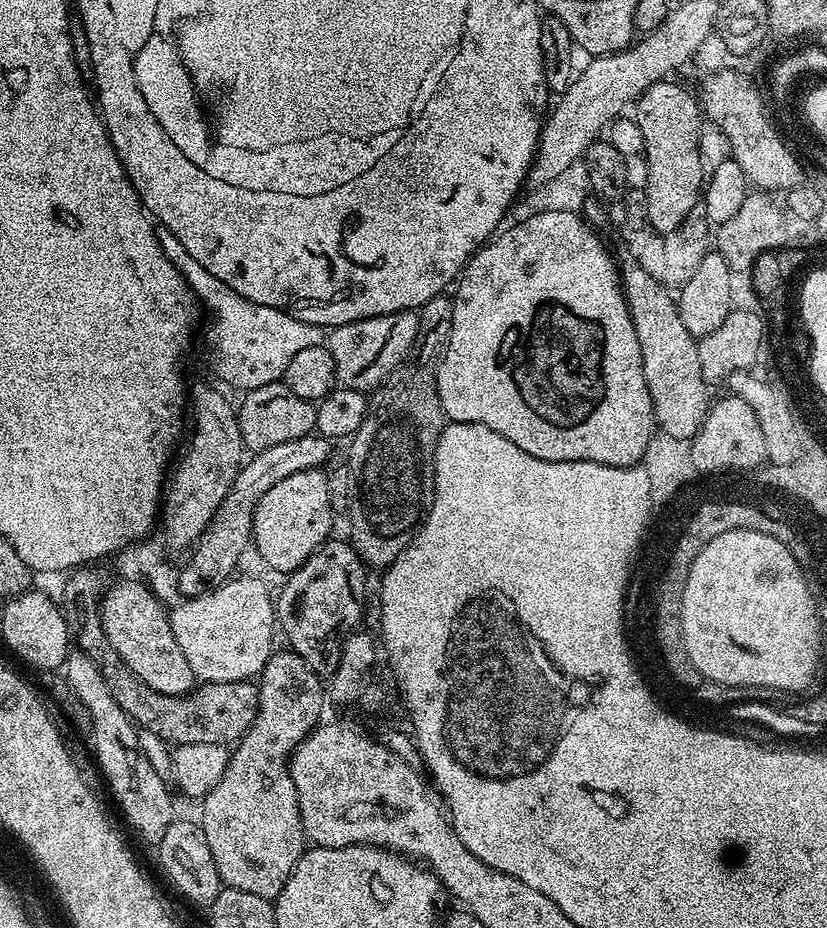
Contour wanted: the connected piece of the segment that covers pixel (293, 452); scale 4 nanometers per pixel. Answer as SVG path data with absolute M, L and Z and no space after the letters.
M313 434L311 436L303 436L302 438L294 438L294 442L282 442L278 446L270 446L270 450L262 450L261 452L249 455L243 461L243 464L237 470L237 476L234 478L233 485L230 486L229 493L226 494L222 503L224 506L216 515L212 527L208 530L207 536L204 536L203 544L197 553L197 565L184 573L181 581L184 592L195 593L204 591L204 587L216 583L217 580L224 579L225 573L235 573L240 564L240 559L244 556L244 551L249 551L252 544L252 523L254 522L254 510L258 506L258 502L262 498L262 494L266 494L266 490L270 490L270 486L275 486L277 482L282 482L282 478L290 478L290 474L298 474L306 470L320 470L325 466L324 463L332 456L331 441L327 436Z

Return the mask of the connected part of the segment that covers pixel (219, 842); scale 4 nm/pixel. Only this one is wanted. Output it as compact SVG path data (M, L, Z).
M291 650L273 651L272 657L266 662L263 672L258 677L258 687L260 689L260 697L258 698L258 714L254 718L254 722L250 726L250 730L246 730L246 734L238 743L231 749L228 765L222 774L222 778L212 789L202 797L202 804L204 809L200 812L198 823L200 828L206 834L206 846L210 846L210 854L214 854L214 866L220 875L221 885L229 888L237 888L238 890L247 890L250 894L258 894L262 898L270 901L275 901L277 894L282 890L282 886L286 886L286 878L290 878L290 874L294 870L294 866L298 862L298 858L306 850L306 837L304 834L304 823L300 817L300 807L298 806L298 794L294 786L294 778L292 777L292 769L290 761L293 752L297 746L315 730L321 723L322 717L320 715L324 712L324 700L326 704L326 688L322 685L321 677L317 676L315 672L309 668L307 662L300 656L296 655Z

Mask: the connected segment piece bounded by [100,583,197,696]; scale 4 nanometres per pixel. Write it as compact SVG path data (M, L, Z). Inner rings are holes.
M122 584L120 588L109 587L103 593L100 601L100 621L102 630L110 642L112 648L119 648L121 656L131 664L130 671L138 677L150 690L158 694L167 696L187 696L193 691L197 683L195 674L190 670L190 662L186 662L186 654L182 654L182 649L176 647L176 641L172 640L171 632L168 632L168 626L164 619L168 612L165 609L157 608L155 600L148 596L148 592L139 584Z

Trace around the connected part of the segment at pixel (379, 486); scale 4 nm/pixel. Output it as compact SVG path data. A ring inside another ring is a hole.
M444 294L435 296L430 302L426 302L423 308L419 309L418 315L420 317L420 328L416 332L416 342L412 345L412 351L408 359L388 375L387 380L380 385L378 390L371 393L370 401L367 403L367 412L364 421L362 421L360 428L350 440L352 449L348 452L348 456L351 459L348 461L348 464L352 469L355 491L358 493L350 508L350 517L352 516L352 537L350 537L350 543L369 569L380 568L379 570L387 570L391 568L394 561L398 559L399 554L401 554L405 546L408 545L409 541L412 540L413 534L417 531L417 528L421 525L426 513L429 511L436 489L437 443L440 437L440 429L443 428L446 423L446 417L440 405L440 399L438 398L436 368L440 364L440 358L444 354L444 349L448 346L448 331L452 325L452 301Z

